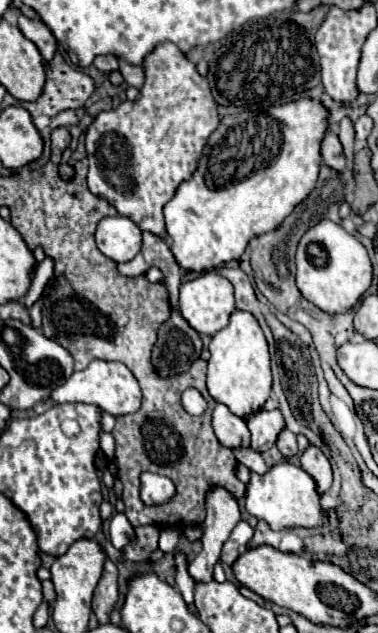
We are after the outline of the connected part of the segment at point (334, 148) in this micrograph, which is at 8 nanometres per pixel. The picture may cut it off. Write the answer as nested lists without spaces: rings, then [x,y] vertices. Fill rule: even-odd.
[[[330,129],[322,141],[322,157],[324,157],[324,163],[330,167],[330,169],[336,169],[336,171],[344,171],[344,153],[342,153],[342,145],[338,141],[338,135]]]

